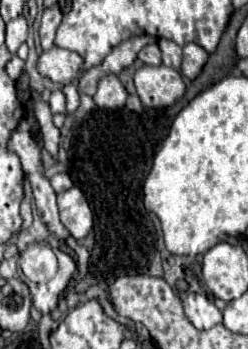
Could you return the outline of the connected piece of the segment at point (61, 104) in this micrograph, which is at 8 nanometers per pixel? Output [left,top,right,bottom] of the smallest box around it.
[49,90,65,114]

